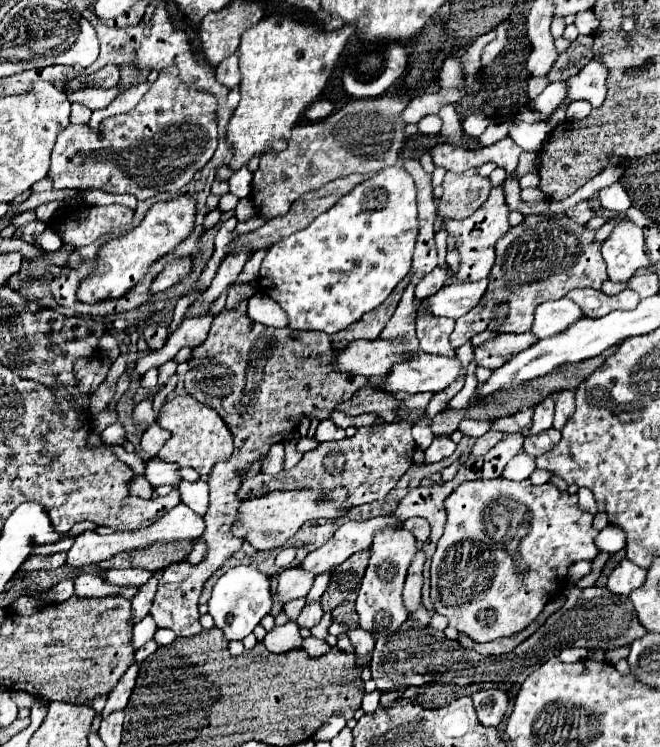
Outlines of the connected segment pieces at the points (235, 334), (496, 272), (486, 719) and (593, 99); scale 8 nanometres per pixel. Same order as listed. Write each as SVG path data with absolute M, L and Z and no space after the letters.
M409 278L397 284L393 294L389 294L381 306L365 314L361 320L357 320L357 324L333 334L331 338L321 332L299 332L257 324L247 316L247 300L239 302L233 310L221 310L213 320L209 340L205 340L201 346L195 346L193 356L187 360L189 372L185 374L185 390L197 402L217 410L217 414L233 430L235 450L227 462L219 462L209 474L209 512L203 516L207 530L201 536L201 540L207 544L205 558L199 564L175 562L159 574L159 588L151 606L151 616L159 628L169 628L177 636L195 636L203 630L199 624L197 604L203 584L243 544L243 538L235 538L231 534L231 522L235 520L241 502L235 496L241 486L237 474L267 454L271 444L283 442L289 434L293 434L303 418L329 418L341 400L345 402L353 398L353 394L369 382L365 376L331 370L331 366L325 364L325 358L331 358L327 356L331 354L327 350L331 350L331 340L333 344L337 342L339 348L359 338L375 340L395 312L407 282Z
M565 214L557 216L525 216L525 220L511 228L499 242L497 242L497 258L489 276L487 292L483 294L481 302L461 316L455 324L455 330L451 334L451 348L463 346L469 338L483 330L495 330L495 332L527 332L533 324L533 310L545 302L565 296L573 288L595 288L599 290L601 284L607 280L605 262L601 258L601 244L595 242L595 232L585 230L581 224L571 222Z
M479 690L473 694L473 706L483 726L497 726L507 710L507 694L501 690Z
M589 62L579 74L567 80L567 94L559 106L565 106L573 100L587 100L593 108L601 106L607 94L605 78L605 66L601 66L599 62Z

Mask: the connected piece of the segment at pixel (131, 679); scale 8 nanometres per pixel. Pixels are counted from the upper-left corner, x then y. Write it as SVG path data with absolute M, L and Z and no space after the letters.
M133 664L123 676L121 680L117 682L117 686L111 690L111 694L107 696L107 704L101 712L101 718L107 718L109 714L117 712L117 710L123 710L127 706L127 700L131 696L131 690L135 686L135 678L137 678L137 670L139 670L139 664Z

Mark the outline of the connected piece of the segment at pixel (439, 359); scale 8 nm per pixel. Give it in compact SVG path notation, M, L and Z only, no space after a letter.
M421 352L393 366L393 370L389 370L389 376L381 380L381 388L389 394L441 392L459 376L459 368L459 360Z

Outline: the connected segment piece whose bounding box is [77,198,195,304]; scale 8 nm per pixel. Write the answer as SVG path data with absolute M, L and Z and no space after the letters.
M175 198L169 202L153 204L137 228L133 228L125 236L107 240L99 248L99 252L97 252L99 268L95 274L91 274L89 278L85 278L81 282L81 286L77 290L77 298L81 302L93 304L99 300L123 296L131 286L135 286L143 278L149 264L153 264L163 254L171 252L183 238L189 236L189 232L193 228L193 220L195 220L195 202L189 198Z

